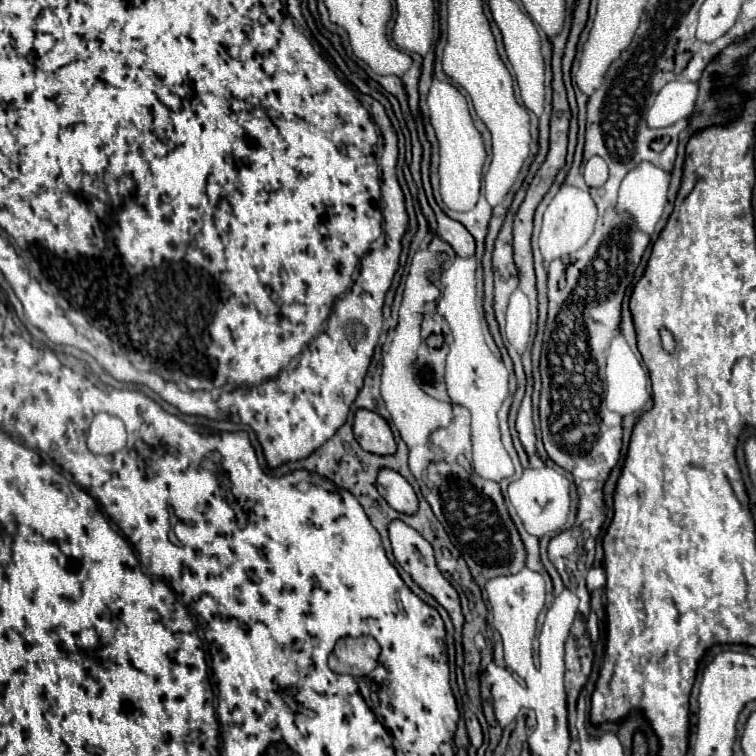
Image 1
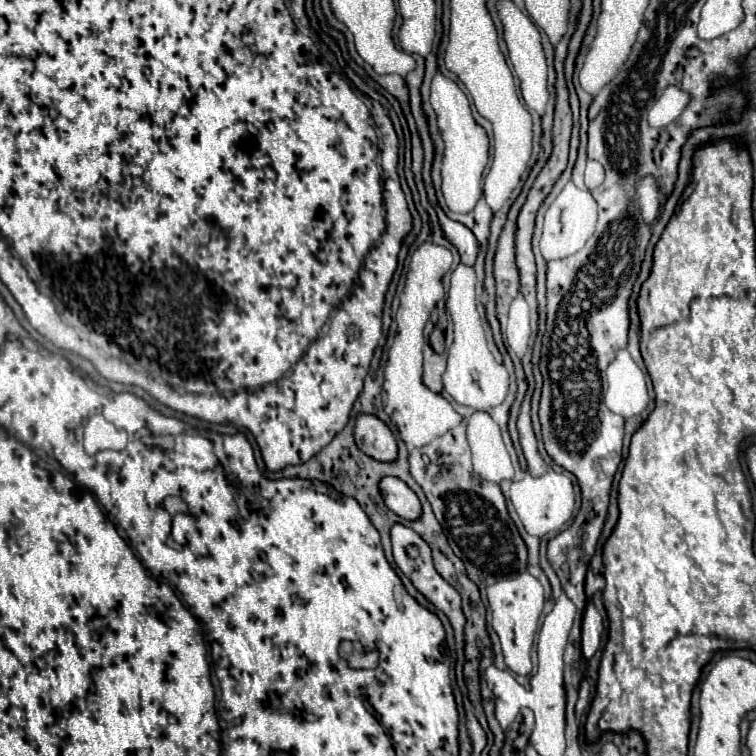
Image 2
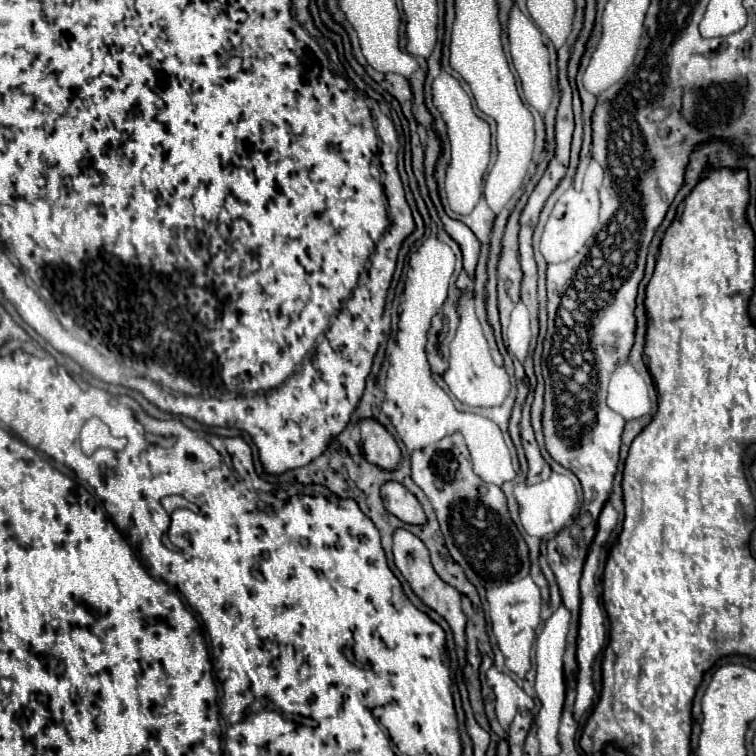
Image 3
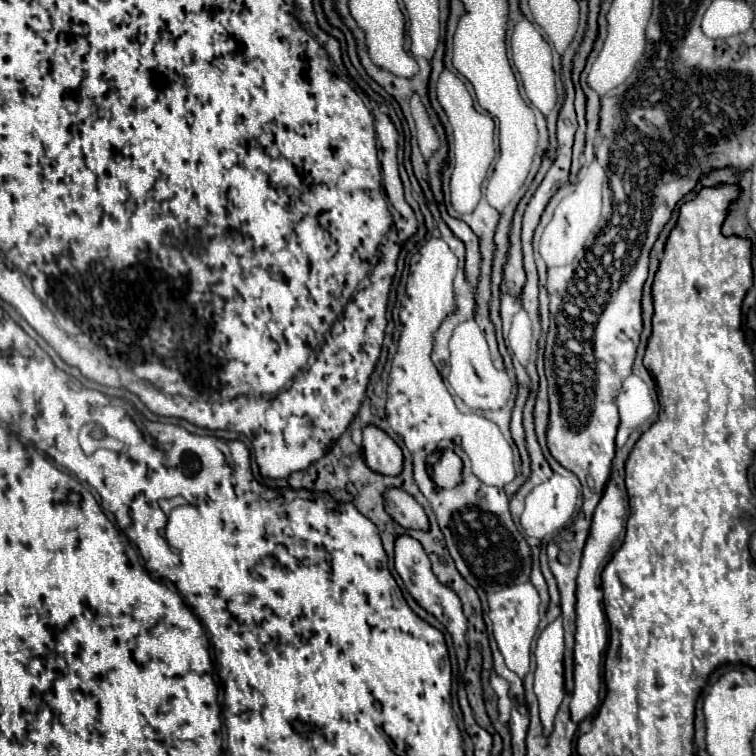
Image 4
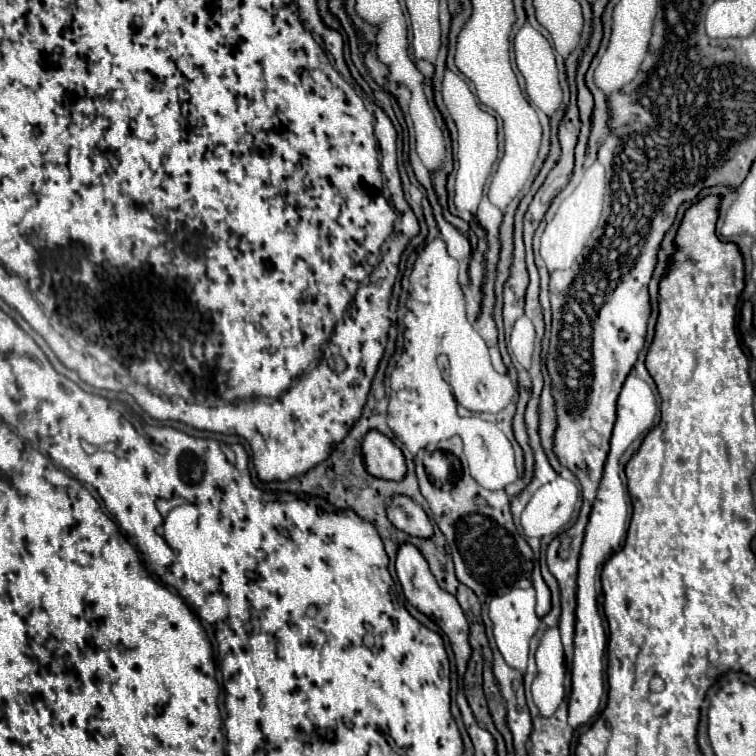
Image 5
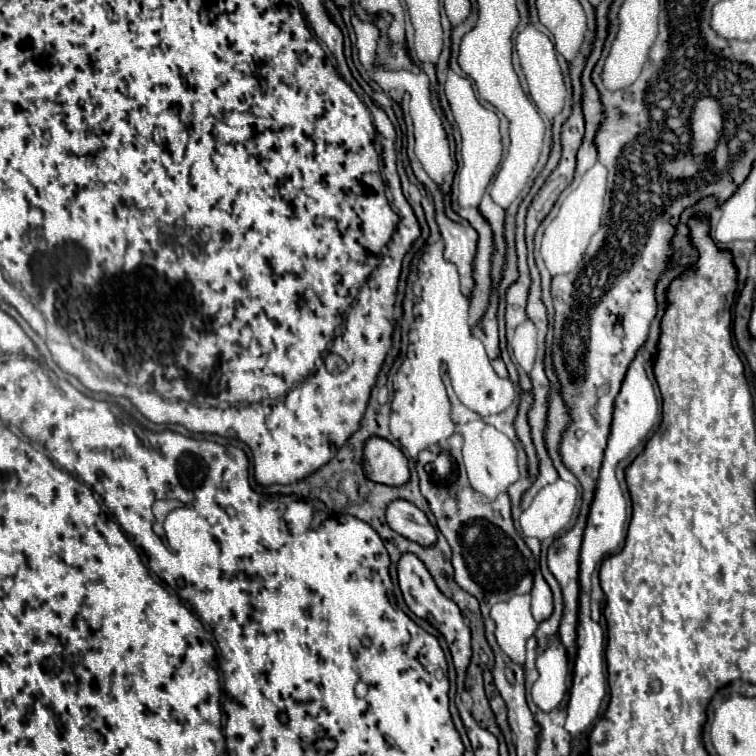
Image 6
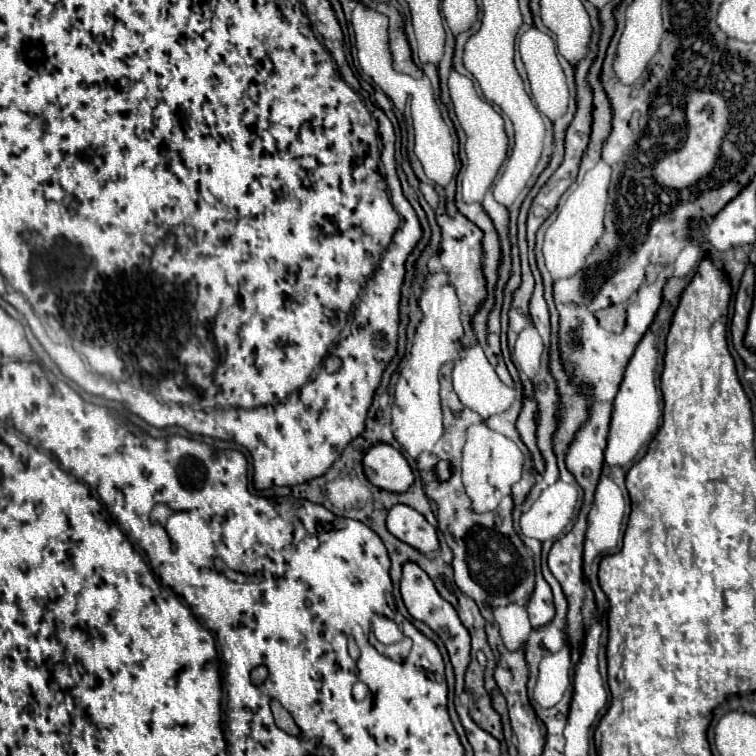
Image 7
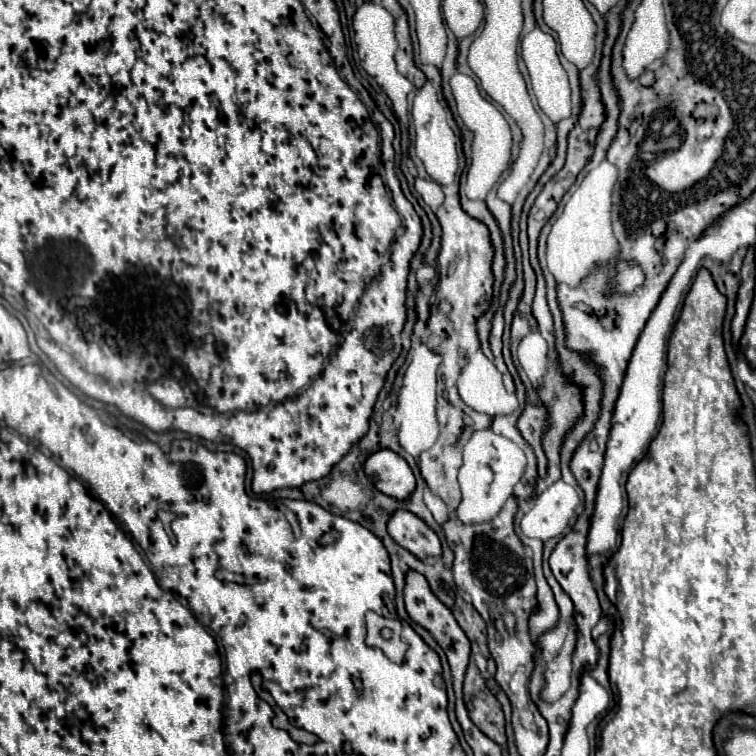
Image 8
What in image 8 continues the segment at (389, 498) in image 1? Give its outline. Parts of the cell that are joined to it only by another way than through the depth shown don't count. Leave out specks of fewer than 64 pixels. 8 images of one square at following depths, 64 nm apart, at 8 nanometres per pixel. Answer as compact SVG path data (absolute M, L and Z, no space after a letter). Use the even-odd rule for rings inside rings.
M408 510L394 512L392 520L388 522L388 534L396 540L396 544L406 548L418 560L442 554L438 536L418 516L412 516L412 512Z

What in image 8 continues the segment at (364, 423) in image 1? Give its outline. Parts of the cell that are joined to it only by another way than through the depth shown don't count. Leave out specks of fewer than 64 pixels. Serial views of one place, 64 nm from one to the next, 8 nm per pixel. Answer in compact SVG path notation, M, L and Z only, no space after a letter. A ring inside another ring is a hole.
M380 450L372 454L366 460L364 468L366 474L374 478L374 486L390 498L406 500L416 488L416 480L410 466L402 456L392 450Z

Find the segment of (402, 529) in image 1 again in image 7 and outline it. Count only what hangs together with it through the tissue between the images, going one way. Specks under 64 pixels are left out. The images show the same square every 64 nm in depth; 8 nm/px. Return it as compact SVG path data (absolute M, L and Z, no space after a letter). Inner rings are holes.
M412 562L404 564L400 592L402 592L404 604L406 604L408 612L410 612L410 616L416 618L416 620L422 620L426 626L430 626L440 636L440 640L444 642L444 646L446 646L446 650L450 654L450 662L452 662L454 672L456 672L456 684L458 684L456 696L460 696L462 694L460 684L462 684L464 672L466 672L466 668L470 664L470 636L468 636L468 630L460 624L460 618L456 616L456 610L436 592L432 580L428 580L428 574L420 566L416 566Z

